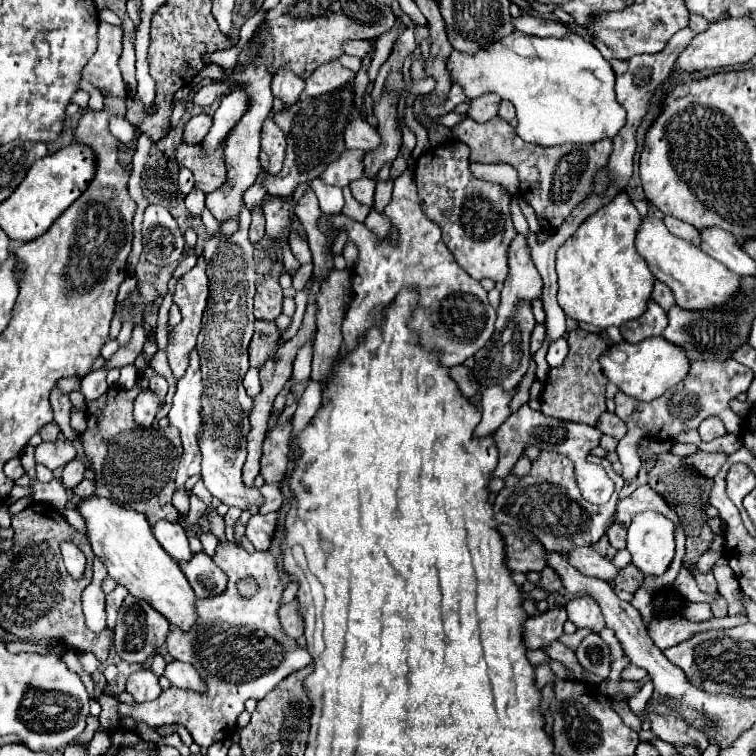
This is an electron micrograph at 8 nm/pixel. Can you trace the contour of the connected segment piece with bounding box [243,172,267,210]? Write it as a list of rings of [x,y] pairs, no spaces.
[[[261,172],[259,174],[259,180],[249,188],[249,192],[245,192],[245,196],[243,196],[243,202],[245,202],[245,206],[249,208],[249,210],[253,210],[255,206],[263,206],[263,202],[265,202],[265,198],[267,198],[267,192],[263,190],[263,186],[261,186],[261,178],[265,176],[265,172]]]

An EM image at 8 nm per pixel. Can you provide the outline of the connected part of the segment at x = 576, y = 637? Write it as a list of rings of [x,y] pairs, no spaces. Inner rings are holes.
[[[581,628],[581,630],[577,630],[575,634],[571,634],[571,636],[567,636],[567,634],[561,634],[559,636],[559,642],[563,644],[563,646],[567,646],[569,650],[573,650],[574,652],[577,650],[577,646],[581,644],[581,640],[589,634],[591,630],[587,630],[587,628]]]

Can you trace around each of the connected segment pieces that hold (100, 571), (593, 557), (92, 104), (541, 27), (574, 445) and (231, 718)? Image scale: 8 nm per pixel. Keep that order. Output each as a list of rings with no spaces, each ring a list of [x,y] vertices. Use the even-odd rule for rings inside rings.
[[[99,558],[93,560],[93,582],[83,590],[83,614],[85,624],[93,632],[105,630],[105,594],[101,590],[107,570]]]
[[[575,546],[567,552],[567,562],[577,568],[585,576],[595,576],[601,580],[613,580],[617,576],[617,568],[609,558],[597,554],[591,546]]]
[[[83,80],[80,81],[79,87],[91,94],[91,100],[89,100],[89,108],[91,110],[103,110],[103,96],[101,96],[101,92],[93,84],[89,84],[89,82]]]
[[[519,14],[517,18],[511,18],[515,30],[523,32],[523,34],[529,34],[529,36],[565,36],[569,34],[567,26],[563,26],[561,22],[557,20],[551,20],[551,18],[541,18],[541,16],[531,16],[531,14]]]
[[[523,404],[515,414],[511,414],[493,432],[493,440],[495,440],[495,446],[499,450],[499,462],[497,462],[497,468],[493,470],[491,476],[493,478],[505,478],[509,474],[509,470],[513,468],[513,464],[517,462],[517,458],[523,454],[523,448],[527,444],[535,444],[539,450],[555,450],[559,454],[565,454],[573,462],[579,462],[579,460],[585,460],[585,456],[589,454],[591,448],[599,446],[601,430],[587,426],[587,424],[579,424],[579,422],[557,420],[557,418],[541,414],[539,410],[531,410],[527,404]]]
[[[227,542],[225,546],[219,544],[213,562],[229,576],[225,594],[221,594],[217,598],[209,598],[209,600],[197,600],[197,614],[199,614],[197,626],[193,626],[193,630],[189,630],[189,632],[179,632],[179,630],[171,628],[167,634],[167,642],[165,642],[165,648],[173,658],[187,660],[193,666],[197,666],[197,672],[207,680],[209,690],[205,694],[197,694],[193,690],[169,688],[169,690],[163,690],[161,696],[153,702],[143,702],[143,704],[135,704],[135,706],[119,704],[121,716],[129,714],[137,722],[145,722],[151,728],[159,728],[163,724],[183,724],[189,730],[189,734],[193,736],[193,742],[199,744],[201,748],[209,748],[211,744],[215,744],[219,740],[227,740],[229,736],[233,736],[237,732],[237,728],[235,728],[237,716],[243,712],[243,704],[247,698],[257,698],[257,700],[265,698],[265,694],[271,692],[283,678],[309,666],[313,660],[305,648],[299,648],[297,642],[281,630],[277,610],[281,608],[281,596],[283,596],[285,586],[279,578],[275,558],[269,552],[257,552],[257,550],[245,552],[241,546]],[[247,576],[251,576],[257,582],[257,592],[251,598],[243,598],[237,592],[237,582]]]

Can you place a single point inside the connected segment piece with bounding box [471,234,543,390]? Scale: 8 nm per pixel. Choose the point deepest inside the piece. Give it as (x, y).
(502, 361)

